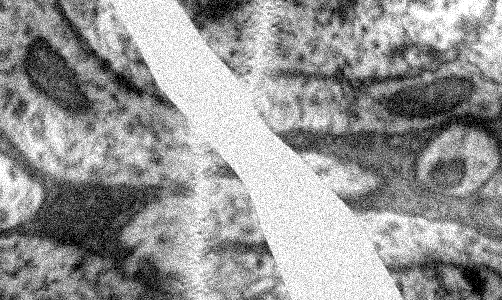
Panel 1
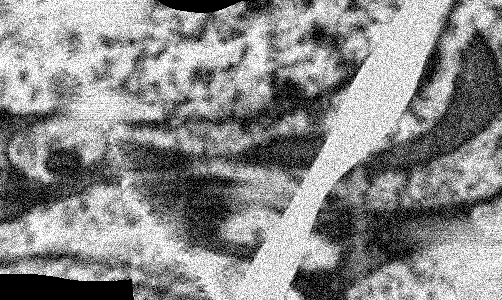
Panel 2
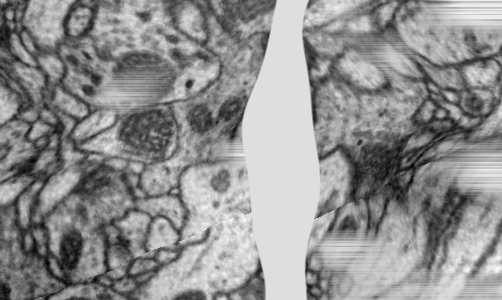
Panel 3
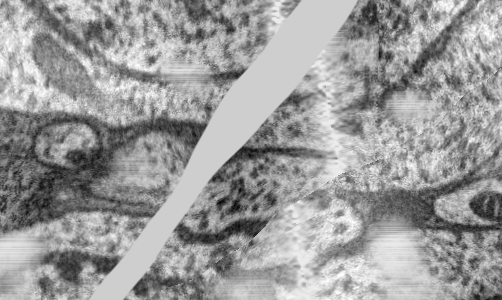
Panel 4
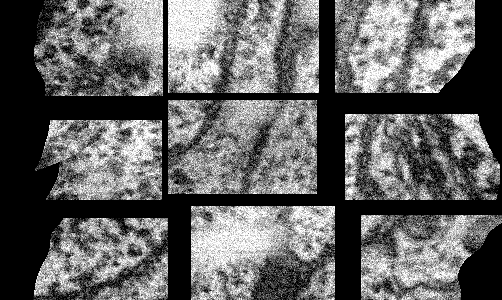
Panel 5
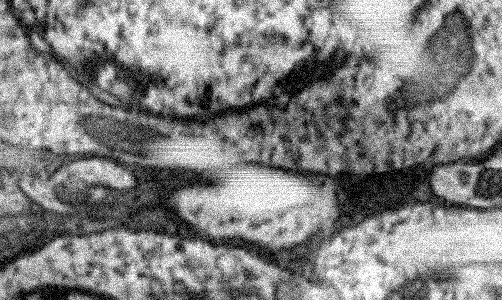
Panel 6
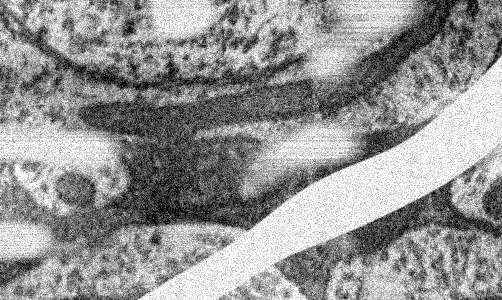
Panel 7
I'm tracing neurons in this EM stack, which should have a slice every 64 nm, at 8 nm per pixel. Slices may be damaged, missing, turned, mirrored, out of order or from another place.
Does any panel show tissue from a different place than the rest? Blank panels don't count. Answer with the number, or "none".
3

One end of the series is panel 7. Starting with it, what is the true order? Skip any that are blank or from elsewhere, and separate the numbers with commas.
7, 2, 6, 1, 5, 4

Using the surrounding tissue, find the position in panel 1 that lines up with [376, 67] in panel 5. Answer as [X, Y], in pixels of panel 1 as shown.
[388, 240]

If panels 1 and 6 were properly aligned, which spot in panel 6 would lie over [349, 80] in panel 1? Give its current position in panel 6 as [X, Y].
[197, 118]

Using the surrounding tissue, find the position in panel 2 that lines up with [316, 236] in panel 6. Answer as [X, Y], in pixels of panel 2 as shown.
[348, 272]

